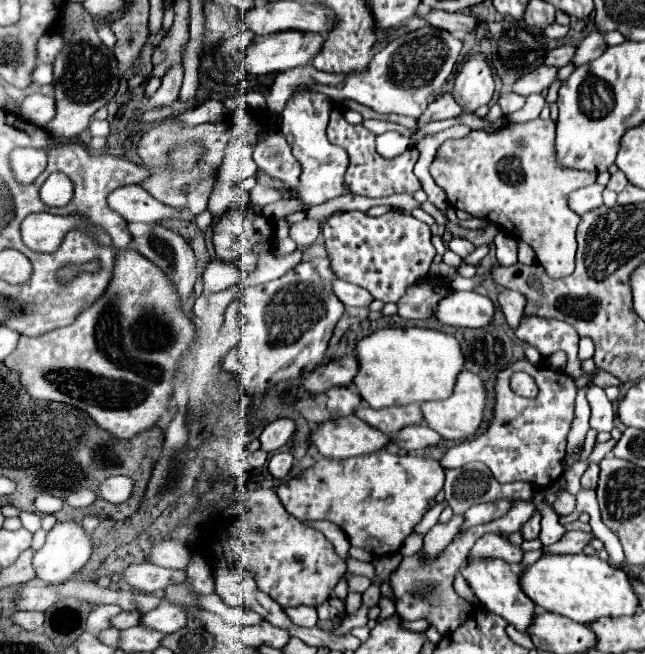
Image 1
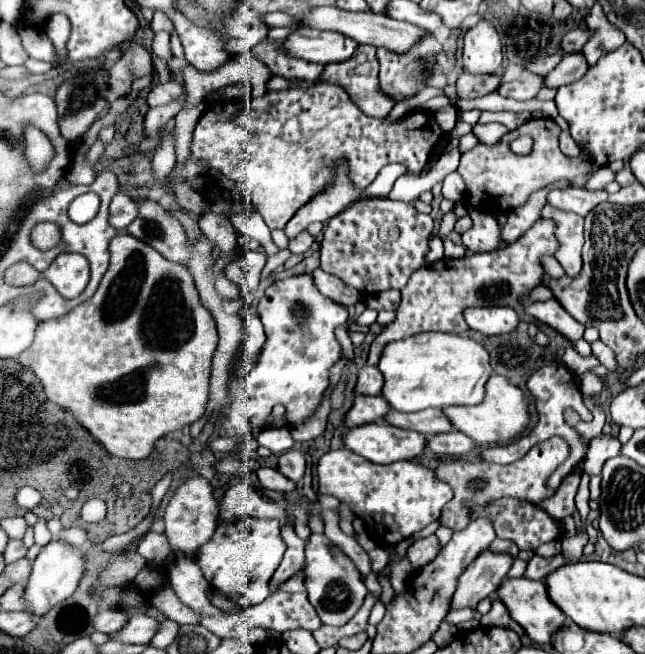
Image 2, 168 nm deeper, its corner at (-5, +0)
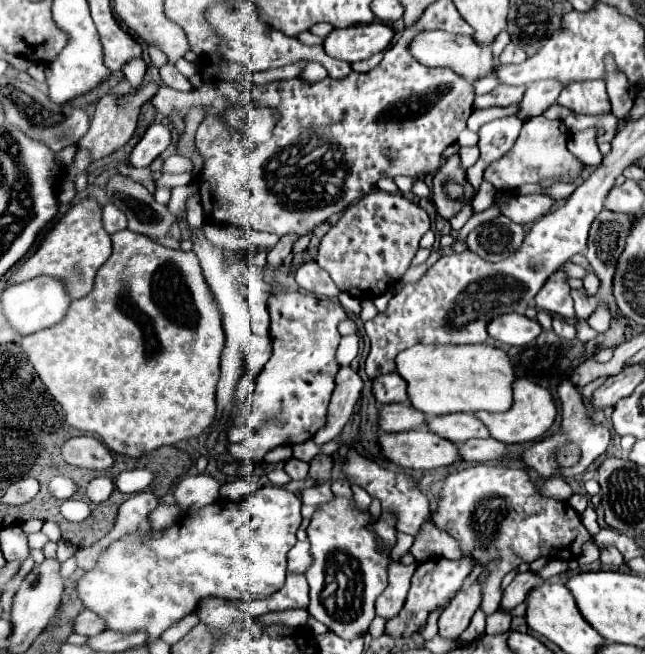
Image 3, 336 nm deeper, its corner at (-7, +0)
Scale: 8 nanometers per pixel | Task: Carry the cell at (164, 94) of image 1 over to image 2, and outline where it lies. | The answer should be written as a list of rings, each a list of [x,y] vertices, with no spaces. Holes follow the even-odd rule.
[[[177,99],[169,105],[163,105],[163,107],[155,107],[155,109],[149,109],[149,113],[145,115],[145,129],[143,129],[143,137],[149,139],[153,135],[157,135],[171,117],[175,117],[179,113],[179,109],[183,107],[183,101],[185,99]]]

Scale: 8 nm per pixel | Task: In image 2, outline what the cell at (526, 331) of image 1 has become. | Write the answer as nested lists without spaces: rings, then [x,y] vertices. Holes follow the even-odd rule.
[[[555,297],[547,299],[547,301],[535,301],[527,307],[527,313],[531,317],[535,317],[537,321],[557,329],[559,333],[563,333],[569,341],[577,341],[583,337],[585,325],[581,325],[579,321],[575,321],[559,301],[555,301]]]

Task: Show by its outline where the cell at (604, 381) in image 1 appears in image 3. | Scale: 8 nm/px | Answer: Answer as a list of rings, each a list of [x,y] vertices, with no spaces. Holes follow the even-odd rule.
[[[579,321],[579,323],[575,325],[575,329],[577,329],[577,339],[583,341],[583,343],[587,343],[587,341],[591,341],[591,339],[597,337],[597,333],[595,333],[585,321]]]

